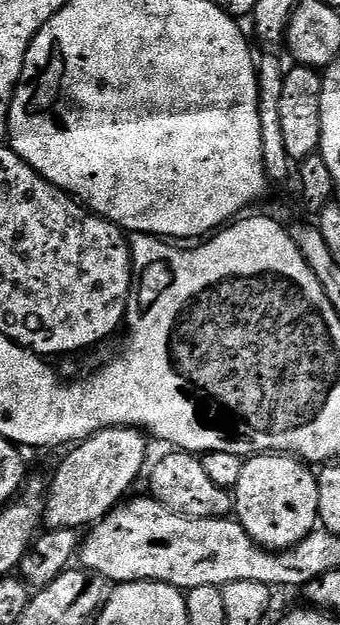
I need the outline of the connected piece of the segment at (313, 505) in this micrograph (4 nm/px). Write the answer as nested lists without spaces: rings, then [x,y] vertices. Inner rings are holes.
[[[289,454],[248,457],[233,491],[233,514],[258,546],[266,550],[293,548],[320,525],[316,471]]]

